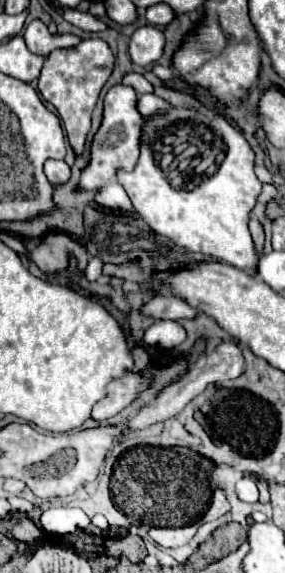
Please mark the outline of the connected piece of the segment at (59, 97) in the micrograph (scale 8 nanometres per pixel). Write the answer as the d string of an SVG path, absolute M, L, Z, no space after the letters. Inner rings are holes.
M98 38L82 40L74 48L52 50L44 62L44 68L38 80L38 90L50 104L56 106L74 152L82 152L84 148L86 134L90 130L90 114L96 106L96 100L100 96L104 82L112 74L112 66L114 66L112 50L104 40L98 40Z

